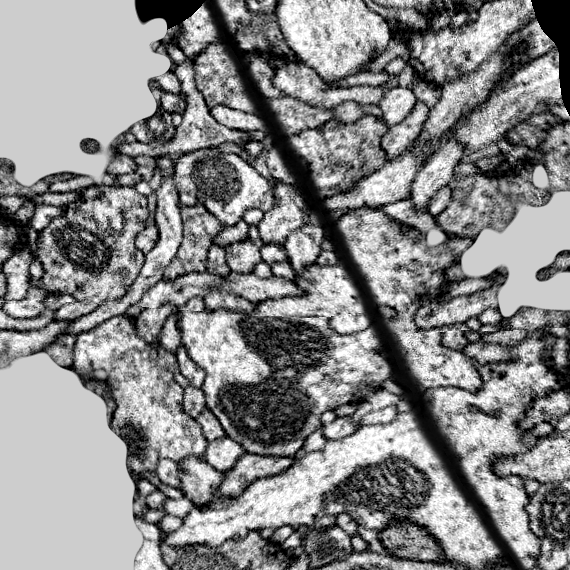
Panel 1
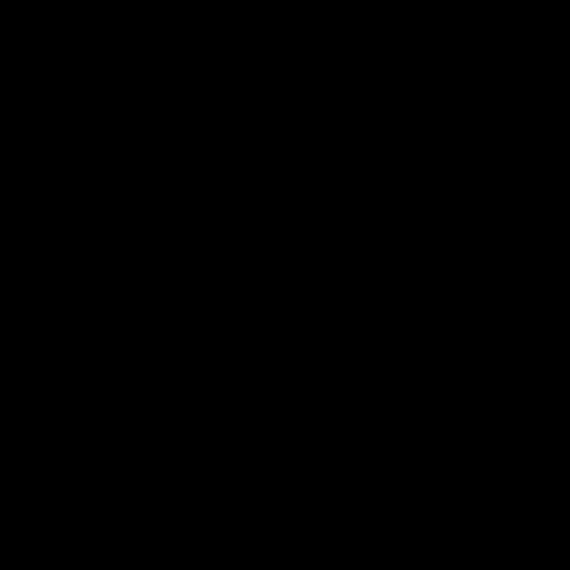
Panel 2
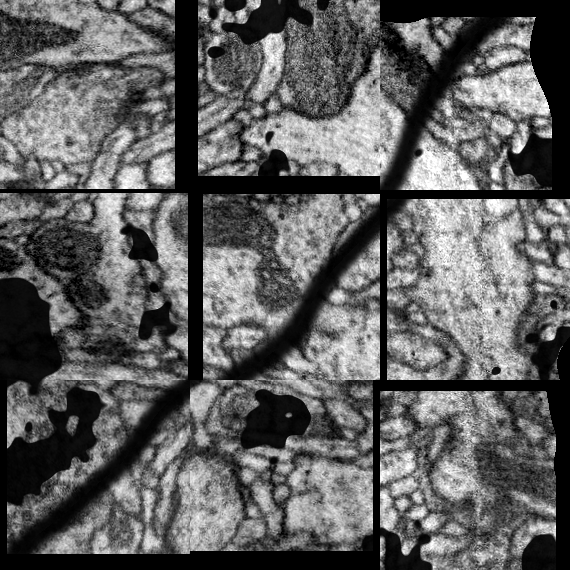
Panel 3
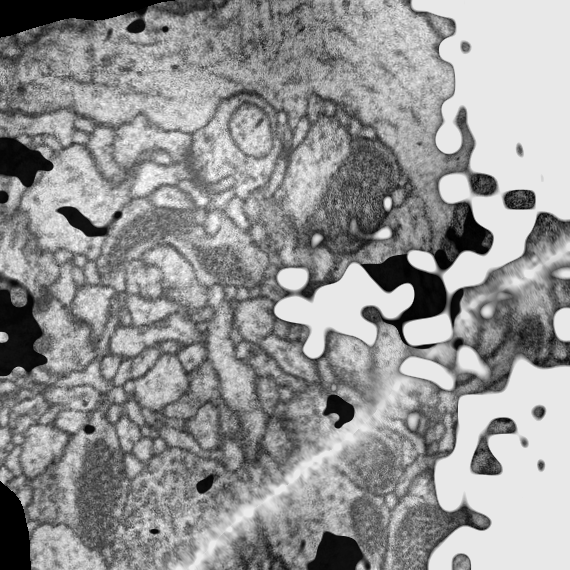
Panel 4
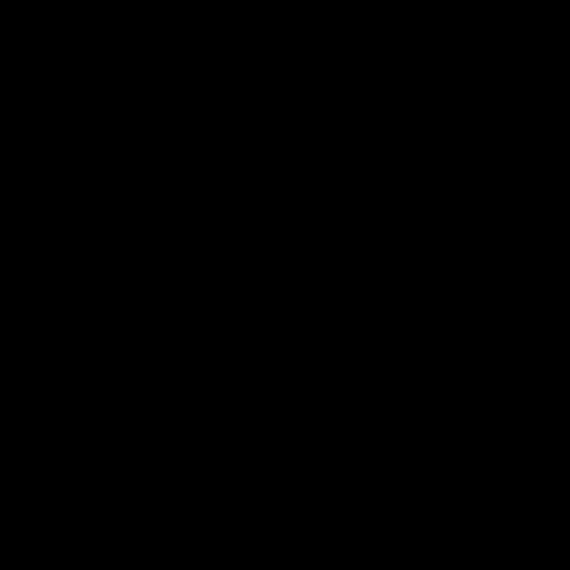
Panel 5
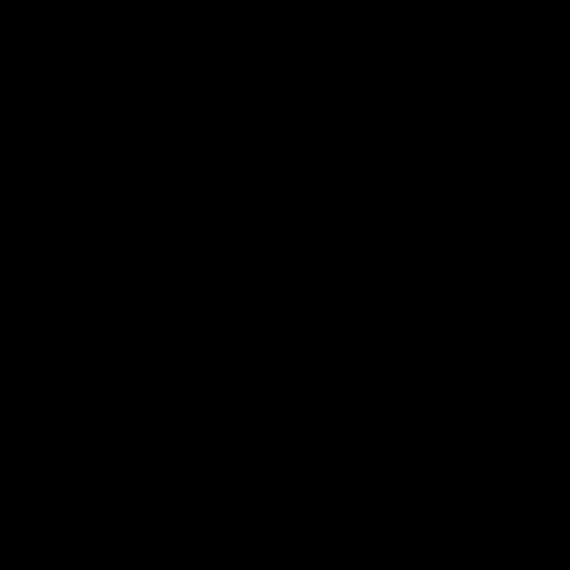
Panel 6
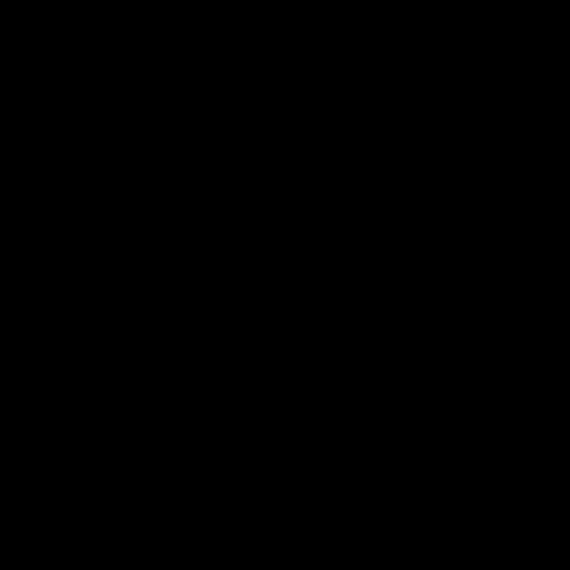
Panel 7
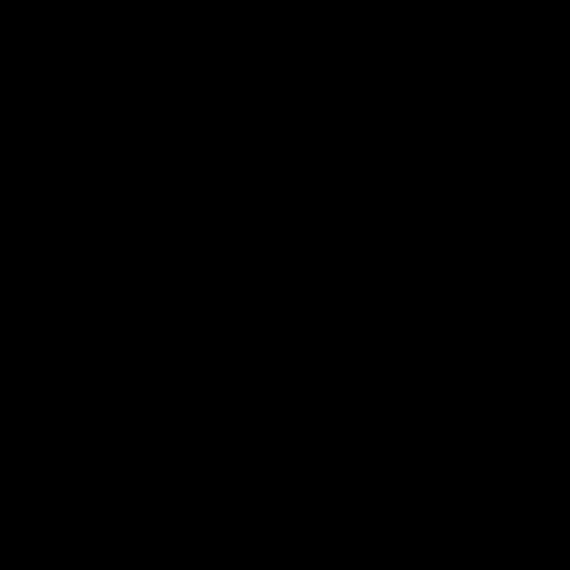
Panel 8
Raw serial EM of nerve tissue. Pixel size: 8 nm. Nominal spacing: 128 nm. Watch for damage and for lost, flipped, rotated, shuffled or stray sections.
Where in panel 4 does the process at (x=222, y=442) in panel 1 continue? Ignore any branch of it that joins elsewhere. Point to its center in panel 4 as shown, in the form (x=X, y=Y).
(x=533, y=312)

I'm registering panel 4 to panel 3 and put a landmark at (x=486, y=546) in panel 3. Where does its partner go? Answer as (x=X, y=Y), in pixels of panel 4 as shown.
(x=19, y=73)

